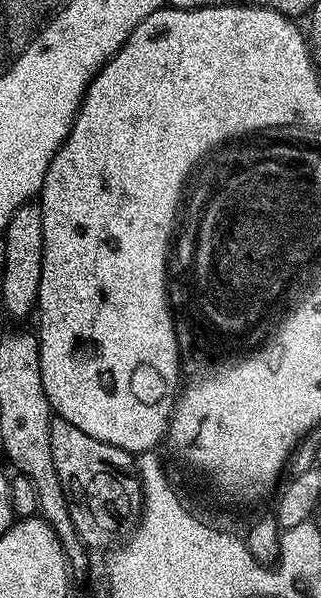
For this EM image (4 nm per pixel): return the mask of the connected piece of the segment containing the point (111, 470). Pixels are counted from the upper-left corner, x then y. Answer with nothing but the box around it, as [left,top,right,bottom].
[49,416,143,551]

